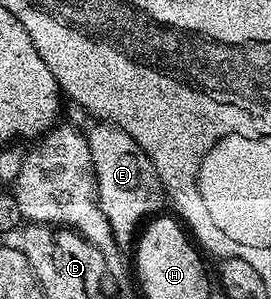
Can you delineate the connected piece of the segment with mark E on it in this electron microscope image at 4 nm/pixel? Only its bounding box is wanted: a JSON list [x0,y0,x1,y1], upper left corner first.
[86,123,166,246]

